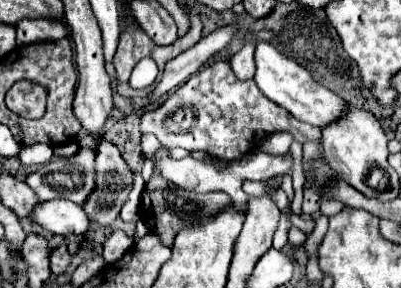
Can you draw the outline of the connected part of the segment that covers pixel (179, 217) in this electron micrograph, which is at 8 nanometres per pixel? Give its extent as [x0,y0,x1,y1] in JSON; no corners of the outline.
[140,169,232,247]

